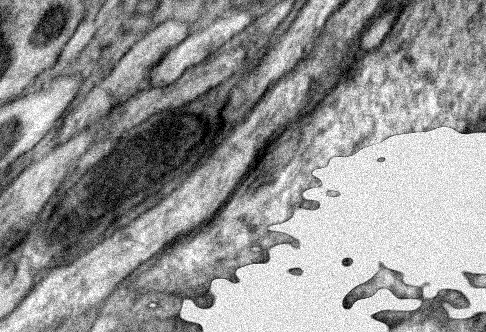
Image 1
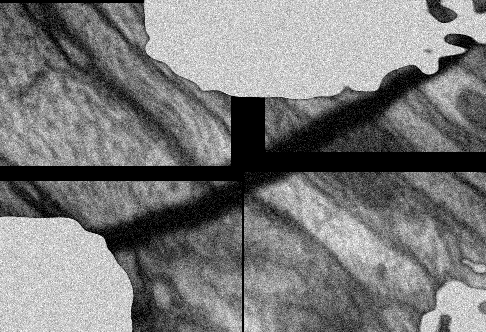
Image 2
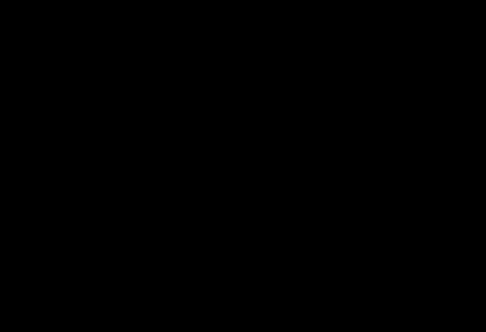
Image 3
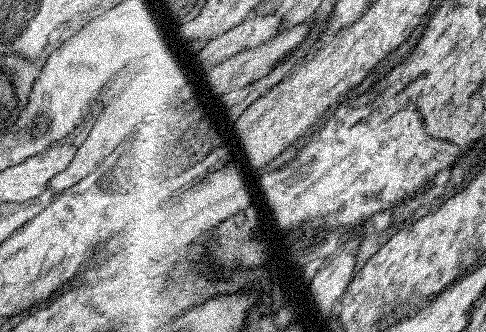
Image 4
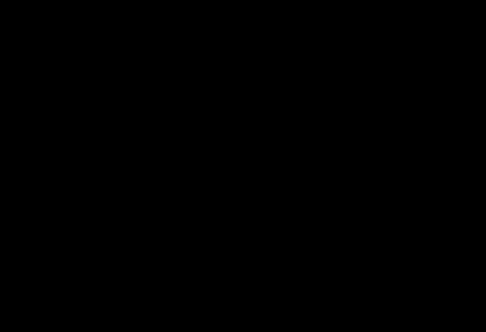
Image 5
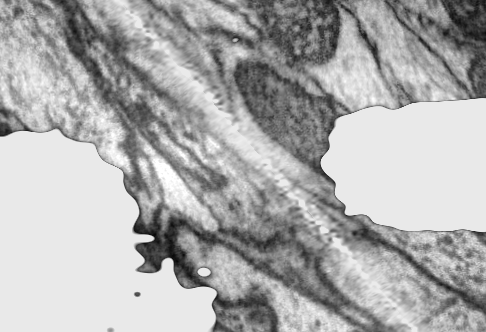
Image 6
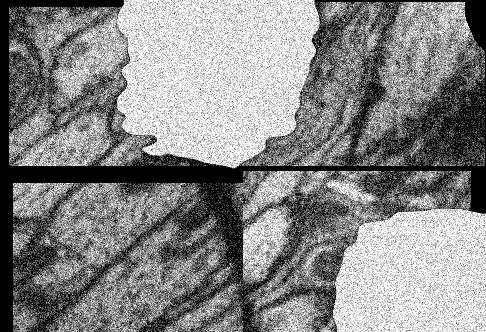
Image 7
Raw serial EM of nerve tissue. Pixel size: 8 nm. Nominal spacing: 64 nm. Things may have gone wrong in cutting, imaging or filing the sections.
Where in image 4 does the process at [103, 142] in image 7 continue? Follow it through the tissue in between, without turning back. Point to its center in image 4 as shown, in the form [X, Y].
[21, 182]

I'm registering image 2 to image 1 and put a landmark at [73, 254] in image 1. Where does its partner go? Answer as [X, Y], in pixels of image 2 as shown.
[387, 234]

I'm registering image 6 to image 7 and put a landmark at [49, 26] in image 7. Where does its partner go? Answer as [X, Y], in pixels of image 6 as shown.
[434, 29]

